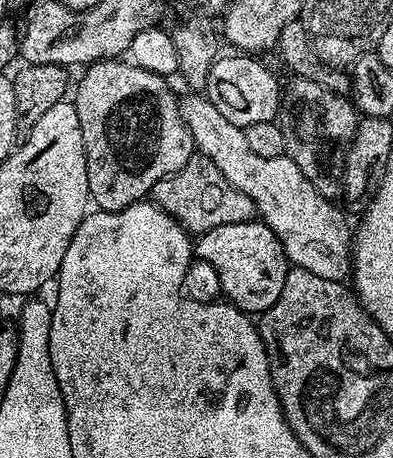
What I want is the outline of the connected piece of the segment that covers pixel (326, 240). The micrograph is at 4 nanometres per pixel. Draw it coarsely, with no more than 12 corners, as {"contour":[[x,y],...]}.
{"contour":[[207,95],[195,151],[250,202],[289,265],[341,282],[353,229],[289,156],[250,150]]}

